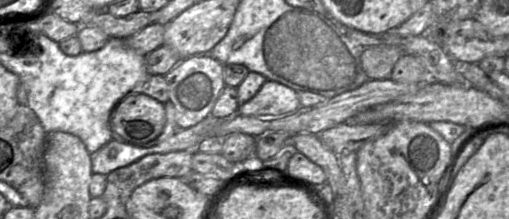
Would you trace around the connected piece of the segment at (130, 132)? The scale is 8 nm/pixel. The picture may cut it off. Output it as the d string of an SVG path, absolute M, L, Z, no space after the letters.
M129 93L123 98L111 115L111 130L113 137L120 136L128 143L143 144L158 137L166 123L164 104L151 96L141 93Z

